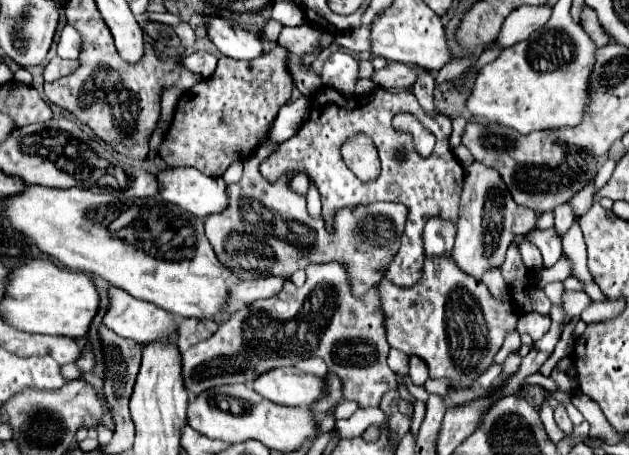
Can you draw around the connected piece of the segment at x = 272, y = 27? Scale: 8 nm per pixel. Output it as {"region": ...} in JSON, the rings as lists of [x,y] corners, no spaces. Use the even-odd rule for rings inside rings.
{"region":[[[266,19],[264,27],[262,27],[262,37],[266,37],[268,41],[278,41],[278,35],[282,31],[282,23],[276,19]]]}

